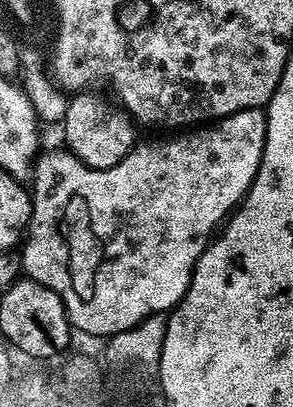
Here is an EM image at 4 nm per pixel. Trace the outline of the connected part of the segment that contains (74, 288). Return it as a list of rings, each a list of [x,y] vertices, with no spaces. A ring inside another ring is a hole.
[[[256,107],[228,115],[225,119],[216,120],[212,126],[217,130],[217,139],[221,139],[221,147],[189,147],[189,143],[197,143],[197,139],[201,139],[201,129],[189,129],[184,133],[177,133],[167,138],[166,143],[138,142],[113,168],[91,168],[87,164],[81,163],[68,149],[60,149],[61,151],[42,150],[38,154],[31,172],[33,212],[29,219],[35,219],[35,223],[43,223],[43,227],[35,225],[35,227],[27,228],[33,235],[33,241],[31,241],[31,249],[23,249],[23,259],[35,259],[41,263],[51,261],[55,269],[51,267],[51,269],[43,269],[43,271],[55,271],[55,277],[53,279],[47,277],[43,281],[43,275],[47,275],[47,273],[32,271],[28,278],[33,279],[36,283],[41,283],[47,289],[51,289],[51,285],[57,285],[53,292],[63,301],[66,313],[70,314],[75,311],[75,315],[101,315],[99,319],[105,319],[103,317],[105,309],[115,309],[113,295],[117,295],[117,275],[121,275],[121,297],[129,297],[129,291],[135,291],[135,293],[139,293],[137,297],[143,297],[141,293],[149,293],[151,289],[157,289],[155,293],[159,293],[159,297],[184,297],[195,265],[201,254],[205,252],[206,247],[209,246],[211,236],[226,222],[230,212],[240,204],[241,200],[245,198],[245,194],[249,192],[249,187],[253,183],[254,177],[257,176],[257,170],[261,164],[261,160],[257,158],[257,151],[263,153],[263,145],[265,144],[265,111]],[[101,247],[105,247],[105,267],[101,267],[101,271],[105,271],[105,275],[101,274],[101,287],[85,287],[85,283],[97,283],[97,279],[81,279],[81,275],[73,275],[73,271],[77,271],[77,267],[85,267],[85,263],[93,263],[93,267],[97,267],[97,263],[101,263]]]

